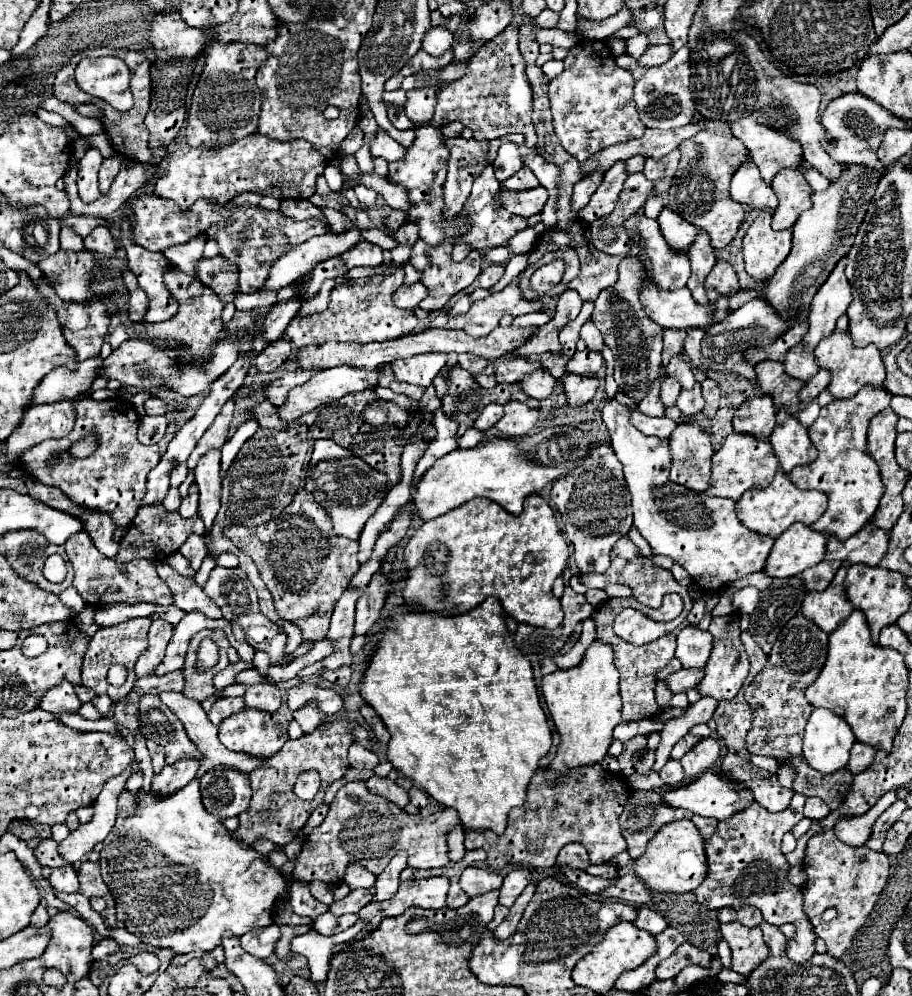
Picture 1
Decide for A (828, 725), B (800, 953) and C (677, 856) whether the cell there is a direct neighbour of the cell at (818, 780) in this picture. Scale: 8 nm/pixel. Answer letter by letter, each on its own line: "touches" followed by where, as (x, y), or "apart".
A: touches (817, 769)
B: touches (801, 794)
C: apart

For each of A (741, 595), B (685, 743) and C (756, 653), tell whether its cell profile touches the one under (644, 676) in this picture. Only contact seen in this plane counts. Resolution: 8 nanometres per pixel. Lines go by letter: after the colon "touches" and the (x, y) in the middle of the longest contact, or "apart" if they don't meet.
A: apart
B: apart
C: apart

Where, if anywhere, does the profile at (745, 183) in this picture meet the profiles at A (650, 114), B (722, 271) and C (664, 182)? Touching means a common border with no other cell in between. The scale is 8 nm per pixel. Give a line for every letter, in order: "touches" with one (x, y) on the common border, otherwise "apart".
A: apart
B: apart
C: apart

